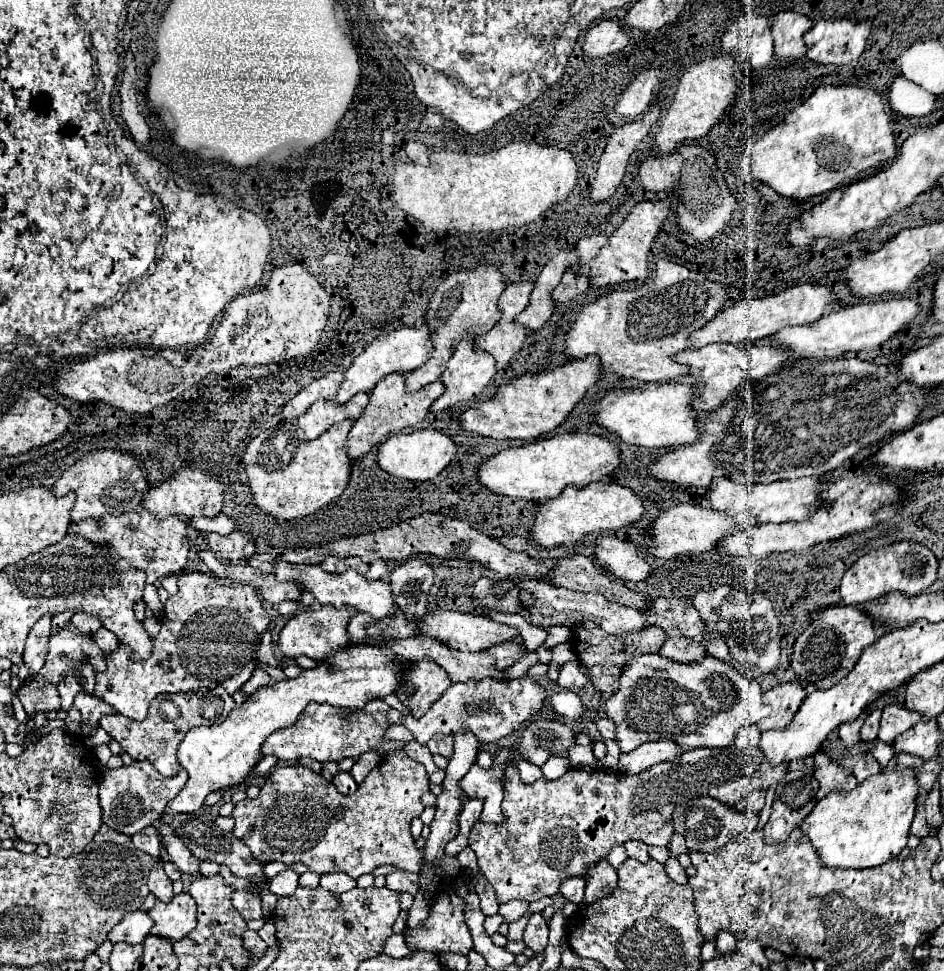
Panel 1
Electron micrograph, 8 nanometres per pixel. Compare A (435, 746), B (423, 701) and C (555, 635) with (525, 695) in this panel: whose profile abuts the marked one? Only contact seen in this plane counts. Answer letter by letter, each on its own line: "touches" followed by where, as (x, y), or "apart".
A: touches (439, 734)
B: touches (432, 704)
C: apart

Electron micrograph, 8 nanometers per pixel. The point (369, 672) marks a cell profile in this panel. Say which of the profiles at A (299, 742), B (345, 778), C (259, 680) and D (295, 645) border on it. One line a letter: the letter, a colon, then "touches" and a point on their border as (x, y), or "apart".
A: touches (297, 719)
B: apart
C: touches (259, 687)
D: touches (334, 650)

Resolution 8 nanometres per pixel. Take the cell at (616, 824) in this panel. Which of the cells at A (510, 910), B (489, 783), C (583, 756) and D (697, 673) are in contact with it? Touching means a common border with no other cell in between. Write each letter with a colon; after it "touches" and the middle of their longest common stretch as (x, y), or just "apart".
A: touches (516, 899)
B: touches (501, 803)
C: touches (586, 768)
D: touches (713, 747)

